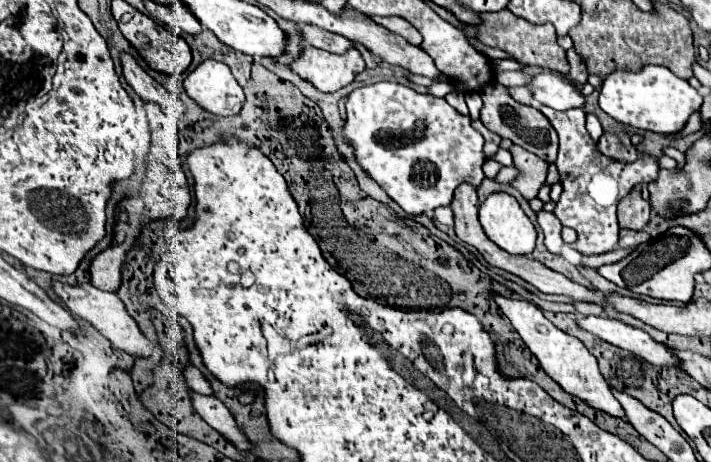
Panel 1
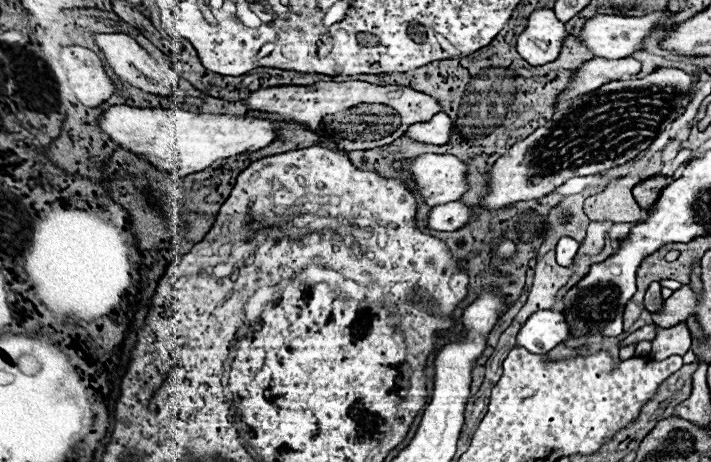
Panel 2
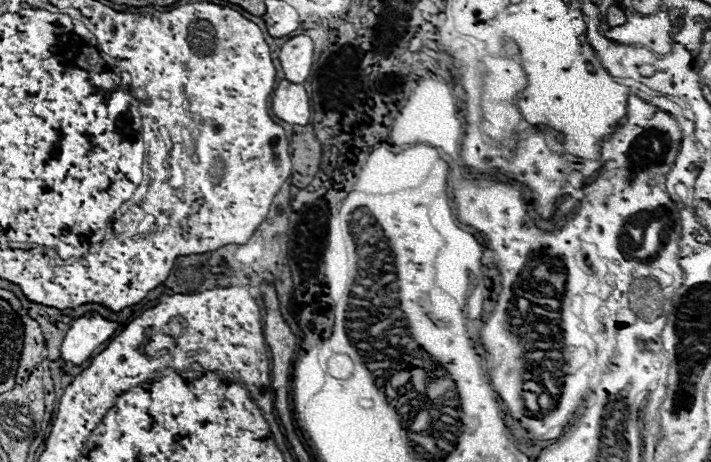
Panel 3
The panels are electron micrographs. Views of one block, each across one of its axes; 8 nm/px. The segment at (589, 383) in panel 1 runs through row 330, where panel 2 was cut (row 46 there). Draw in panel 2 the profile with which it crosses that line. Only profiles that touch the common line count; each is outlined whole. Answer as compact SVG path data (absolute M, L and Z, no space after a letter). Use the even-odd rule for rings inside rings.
M536 10L526 30L518 36L516 50L520 56L532 64L542 66L554 62L560 56L562 44L566 40L566 26L554 14L554 10Z

